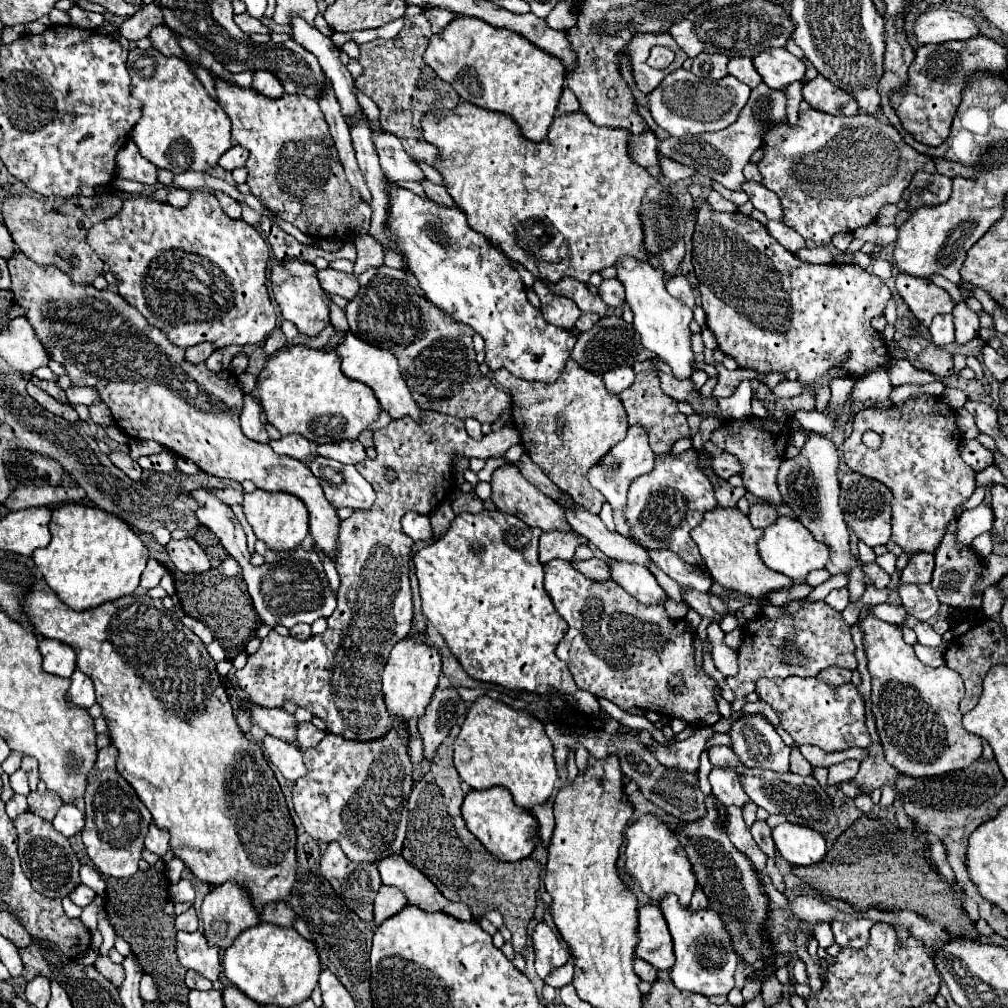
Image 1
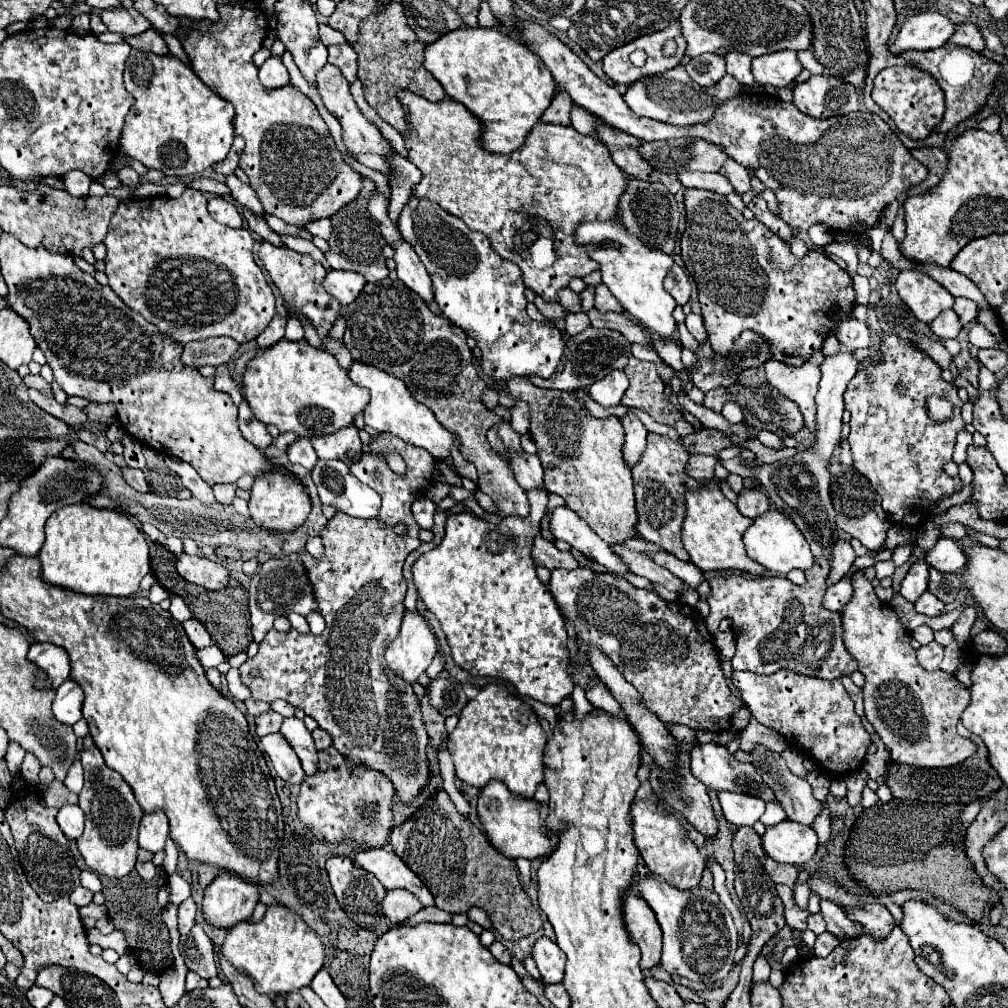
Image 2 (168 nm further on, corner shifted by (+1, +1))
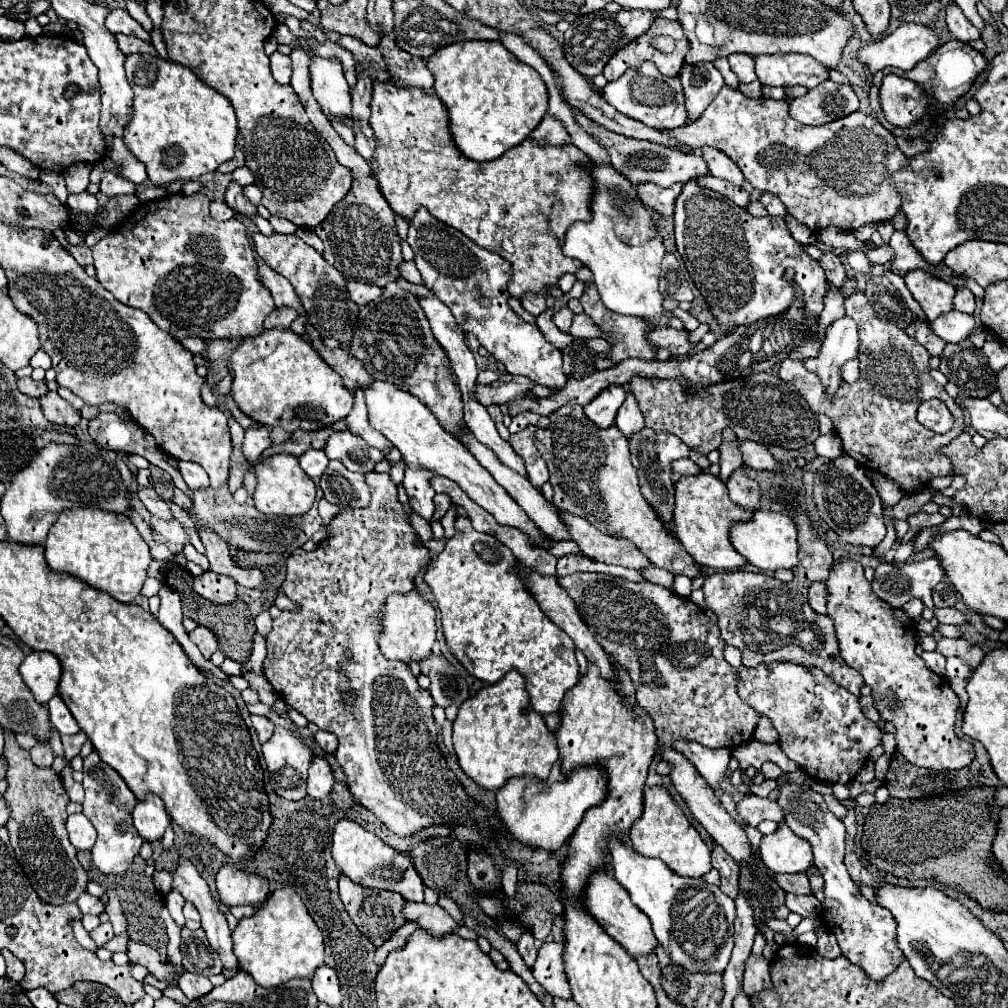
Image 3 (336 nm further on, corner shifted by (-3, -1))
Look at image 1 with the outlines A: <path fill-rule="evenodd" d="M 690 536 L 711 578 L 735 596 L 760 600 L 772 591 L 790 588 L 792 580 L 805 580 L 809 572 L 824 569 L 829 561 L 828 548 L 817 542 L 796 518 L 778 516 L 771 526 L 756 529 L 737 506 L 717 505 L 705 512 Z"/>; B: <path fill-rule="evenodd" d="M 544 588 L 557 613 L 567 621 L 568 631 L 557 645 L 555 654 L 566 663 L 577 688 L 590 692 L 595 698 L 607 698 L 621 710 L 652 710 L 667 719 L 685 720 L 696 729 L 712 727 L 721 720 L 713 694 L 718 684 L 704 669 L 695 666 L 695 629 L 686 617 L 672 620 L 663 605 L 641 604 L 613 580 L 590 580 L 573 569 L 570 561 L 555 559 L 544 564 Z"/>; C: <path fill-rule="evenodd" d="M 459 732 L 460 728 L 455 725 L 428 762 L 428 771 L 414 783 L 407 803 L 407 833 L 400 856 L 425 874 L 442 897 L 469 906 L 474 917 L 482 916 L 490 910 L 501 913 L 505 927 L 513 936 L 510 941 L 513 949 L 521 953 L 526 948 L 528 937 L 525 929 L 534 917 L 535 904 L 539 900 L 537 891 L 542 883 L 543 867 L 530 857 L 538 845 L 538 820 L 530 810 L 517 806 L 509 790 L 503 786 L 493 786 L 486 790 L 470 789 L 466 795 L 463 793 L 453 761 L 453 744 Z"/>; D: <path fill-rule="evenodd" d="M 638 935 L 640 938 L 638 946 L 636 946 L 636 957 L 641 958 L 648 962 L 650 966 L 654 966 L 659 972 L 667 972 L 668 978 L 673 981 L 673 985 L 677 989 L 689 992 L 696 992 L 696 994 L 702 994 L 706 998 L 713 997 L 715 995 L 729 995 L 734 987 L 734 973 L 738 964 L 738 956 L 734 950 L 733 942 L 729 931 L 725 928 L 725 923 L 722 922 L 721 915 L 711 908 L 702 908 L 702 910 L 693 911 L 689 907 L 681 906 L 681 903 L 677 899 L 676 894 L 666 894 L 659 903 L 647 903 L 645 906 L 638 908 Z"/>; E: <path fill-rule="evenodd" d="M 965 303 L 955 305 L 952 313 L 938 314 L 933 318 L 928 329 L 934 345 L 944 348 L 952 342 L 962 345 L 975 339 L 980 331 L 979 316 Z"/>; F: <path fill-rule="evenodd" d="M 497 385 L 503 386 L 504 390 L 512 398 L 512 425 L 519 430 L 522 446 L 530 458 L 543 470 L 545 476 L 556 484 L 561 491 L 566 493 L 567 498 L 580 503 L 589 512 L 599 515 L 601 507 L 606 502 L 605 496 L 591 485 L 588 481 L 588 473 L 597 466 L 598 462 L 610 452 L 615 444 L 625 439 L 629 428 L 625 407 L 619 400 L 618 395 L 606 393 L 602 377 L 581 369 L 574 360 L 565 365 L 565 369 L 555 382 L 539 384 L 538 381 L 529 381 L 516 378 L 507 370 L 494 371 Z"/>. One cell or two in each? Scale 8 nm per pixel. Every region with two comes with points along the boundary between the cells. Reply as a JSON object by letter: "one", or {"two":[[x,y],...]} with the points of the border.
{"A":{"two":[[764,529],[756,542],[756,551],[759,558],[768,567],[782,573],[791,580]]},"B":"one","C":{"two":[[465,795],[461,805],[465,825],[491,853],[507,861],[529,857]]},"D":{"two":[[658,903],[657,907],[665,920],[672,944],[673,965],[666,971]]},"E":{"two":[[952,313],[954,327],[955,341]]},"F":"one"}

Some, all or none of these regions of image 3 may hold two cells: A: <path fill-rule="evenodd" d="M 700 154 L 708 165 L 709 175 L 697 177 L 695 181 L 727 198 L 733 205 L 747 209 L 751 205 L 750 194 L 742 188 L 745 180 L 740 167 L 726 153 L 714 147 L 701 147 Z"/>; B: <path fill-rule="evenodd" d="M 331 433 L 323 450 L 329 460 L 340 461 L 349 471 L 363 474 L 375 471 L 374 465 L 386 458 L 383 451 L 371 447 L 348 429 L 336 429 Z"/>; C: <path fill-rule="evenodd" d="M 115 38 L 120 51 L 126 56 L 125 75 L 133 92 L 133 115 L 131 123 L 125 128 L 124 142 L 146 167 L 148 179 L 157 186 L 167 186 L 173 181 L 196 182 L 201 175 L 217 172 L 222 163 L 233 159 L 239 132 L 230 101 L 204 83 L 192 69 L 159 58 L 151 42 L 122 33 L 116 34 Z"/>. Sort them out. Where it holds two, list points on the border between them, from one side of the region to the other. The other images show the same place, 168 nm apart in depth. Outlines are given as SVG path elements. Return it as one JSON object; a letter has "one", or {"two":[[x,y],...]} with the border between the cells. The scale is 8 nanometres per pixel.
{"A":{"two":[[709,174],[711,173],[741,186]]},"B":"one","C":{"two":[[156,56],[149,53],[132,53],[126,57]]}}

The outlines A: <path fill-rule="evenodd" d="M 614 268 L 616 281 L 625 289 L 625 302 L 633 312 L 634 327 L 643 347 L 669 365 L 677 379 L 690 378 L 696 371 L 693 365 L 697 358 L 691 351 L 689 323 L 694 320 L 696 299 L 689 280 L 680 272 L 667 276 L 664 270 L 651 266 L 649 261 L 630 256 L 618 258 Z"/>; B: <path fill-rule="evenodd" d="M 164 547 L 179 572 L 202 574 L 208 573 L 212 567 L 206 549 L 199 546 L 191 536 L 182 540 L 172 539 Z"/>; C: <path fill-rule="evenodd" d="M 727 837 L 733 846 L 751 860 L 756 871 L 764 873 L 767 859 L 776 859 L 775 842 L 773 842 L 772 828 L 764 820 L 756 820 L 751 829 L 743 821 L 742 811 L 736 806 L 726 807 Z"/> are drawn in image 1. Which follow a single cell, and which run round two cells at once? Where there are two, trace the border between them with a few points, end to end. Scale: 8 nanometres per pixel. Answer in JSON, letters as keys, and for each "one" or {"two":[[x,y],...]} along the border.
{"A":{"two":[[667,276],[665,279],[666,289],[692,309]]},"B":"one","C":{"two":[[750,829],[754,842],[768,858]]}}

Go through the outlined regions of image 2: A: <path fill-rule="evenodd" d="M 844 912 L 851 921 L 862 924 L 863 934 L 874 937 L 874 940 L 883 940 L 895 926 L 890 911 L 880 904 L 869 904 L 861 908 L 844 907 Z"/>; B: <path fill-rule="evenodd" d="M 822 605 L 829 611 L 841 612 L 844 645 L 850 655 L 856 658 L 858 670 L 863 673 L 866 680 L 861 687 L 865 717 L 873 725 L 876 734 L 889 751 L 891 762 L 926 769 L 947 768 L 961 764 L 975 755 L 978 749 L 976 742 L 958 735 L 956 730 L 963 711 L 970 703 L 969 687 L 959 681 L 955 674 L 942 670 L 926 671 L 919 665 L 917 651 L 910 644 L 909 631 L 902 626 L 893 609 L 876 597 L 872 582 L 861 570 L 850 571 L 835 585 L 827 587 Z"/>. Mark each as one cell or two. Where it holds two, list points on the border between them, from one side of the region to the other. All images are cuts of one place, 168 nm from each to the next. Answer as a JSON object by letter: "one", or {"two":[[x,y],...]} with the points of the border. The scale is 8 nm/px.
{"A":"one","B":{"two":[[853,571],[851,575],[852,594],[841,611]]}}

